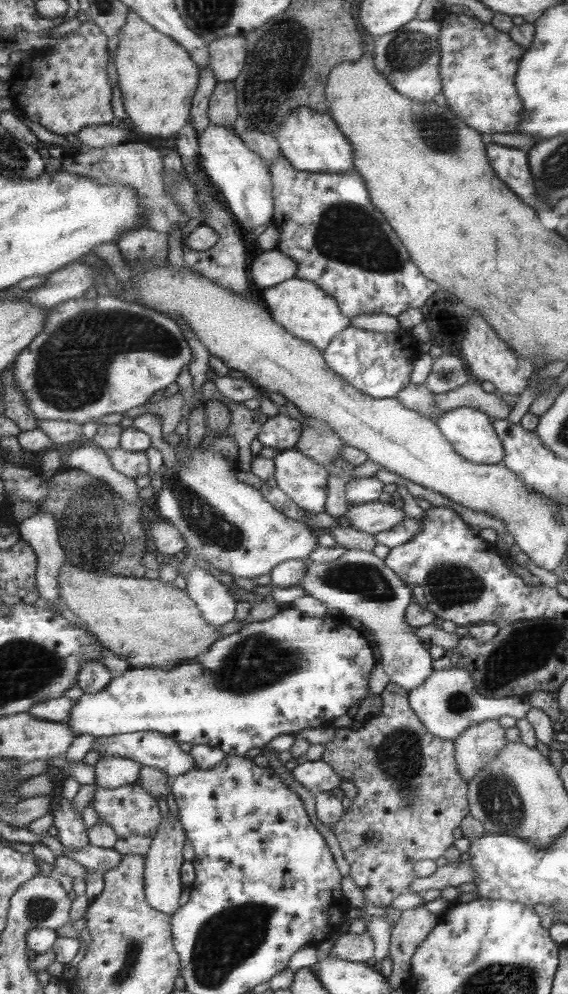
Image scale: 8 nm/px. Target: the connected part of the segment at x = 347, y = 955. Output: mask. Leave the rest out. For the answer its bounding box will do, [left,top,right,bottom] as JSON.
[329,931,375,963]

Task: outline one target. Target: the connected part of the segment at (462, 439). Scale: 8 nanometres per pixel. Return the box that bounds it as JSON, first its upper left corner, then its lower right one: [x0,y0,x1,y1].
[435,406,504,464]

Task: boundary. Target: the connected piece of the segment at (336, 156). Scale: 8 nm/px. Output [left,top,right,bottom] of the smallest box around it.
[275,106,355,174]

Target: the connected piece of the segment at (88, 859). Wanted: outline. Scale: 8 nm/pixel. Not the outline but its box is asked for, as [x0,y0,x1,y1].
[64,843,123,876]

